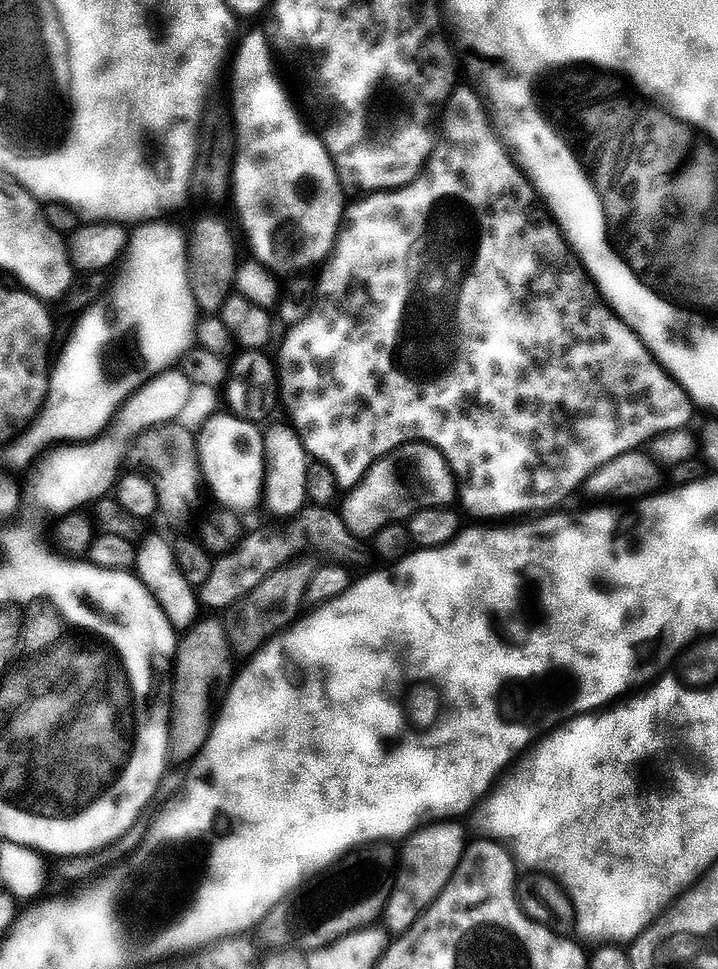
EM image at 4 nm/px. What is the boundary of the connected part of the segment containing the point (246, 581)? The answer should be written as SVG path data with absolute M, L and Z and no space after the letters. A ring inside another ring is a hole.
M306 506L294 519L291 519L288 526L268 534L249 533L241 541L239 547L228 553L219 555L214 561L210 576L198 590L198 599L205 608L222 610L231 609L245 601L252 595L262 582L273 576L279 569L289 567L300 552L308 546L314 545L324 548L325 552L338 559L341 565L349 566L362 558L358 545L358 538L351 532L341 519L339 511L329 508L317 508Z

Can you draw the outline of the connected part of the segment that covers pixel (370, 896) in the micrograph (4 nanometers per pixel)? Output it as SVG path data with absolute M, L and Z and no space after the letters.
M368 846L361 852L353 850L339 865L341 868L337 876L335 871L329 870L305 880L295 892L283 896L274 907L267 909L263 917L264 925L260 928L261 938L268 944L276 944L272 946L295 946L300 950L313 950L332 944L352 932L375 925L384 911L386 893L390 888L390 865L384 861L384 855L388 851L384 846Z

